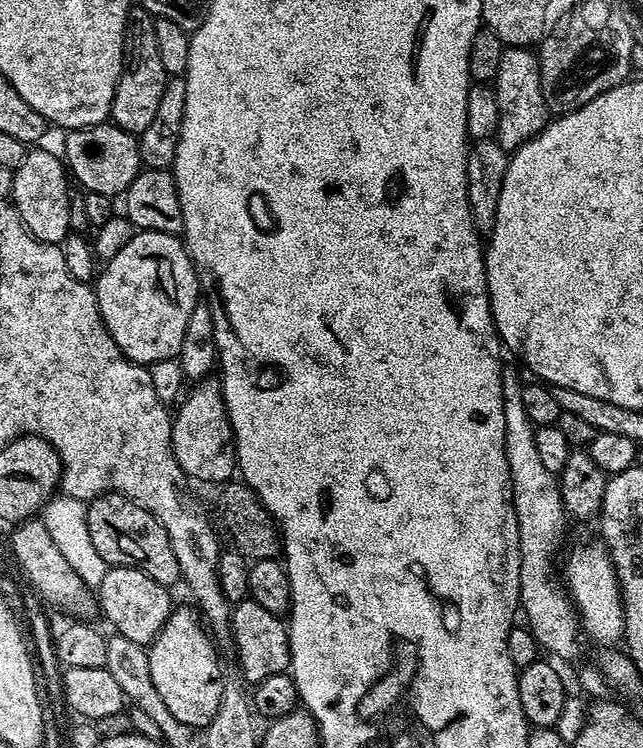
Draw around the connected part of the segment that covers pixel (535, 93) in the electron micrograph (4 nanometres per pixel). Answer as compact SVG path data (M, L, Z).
M505 47L498 62L494 87L498 98L498 126L495 139L500 141L503 148L515 150L527 140L533 140L550 120L550 113L542 94L539 55L531 47Z

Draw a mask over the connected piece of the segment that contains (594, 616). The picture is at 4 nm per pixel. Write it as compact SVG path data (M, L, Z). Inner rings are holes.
M599 539L574 545L564 560L562 580L567 595L576 605L576 615L583 635L597 640L600 646L615 645L615 640L619 641L624 634L624 603L620 601L620 583L612 560L608 557L608 549Z

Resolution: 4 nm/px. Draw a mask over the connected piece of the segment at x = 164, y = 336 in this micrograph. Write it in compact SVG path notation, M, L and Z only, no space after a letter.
M140 230L132 235L126 246L122 246L122 250L118 250L118 254L114 254L114 258L107 260L99 269L94 280L94 291L106 330L114 338L120 354L135 364L153 366L163 360L175 361L179 357L182 338L186 334L186 322L190 322L190 314L194 314L199 297L196 295L202 292L202 284L196 265L179 235Z

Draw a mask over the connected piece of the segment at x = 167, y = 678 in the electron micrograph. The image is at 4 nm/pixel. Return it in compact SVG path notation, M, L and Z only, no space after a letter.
M173 607L167 622L152 641L148 648L150 678L154 678L154 686L158 694L162 694L162 702L166 702L166 710L170 710L178 722L204 730L214 714L218 714L224 672L220 668L218 649L197 609L192 608Z

